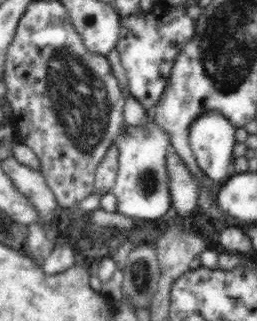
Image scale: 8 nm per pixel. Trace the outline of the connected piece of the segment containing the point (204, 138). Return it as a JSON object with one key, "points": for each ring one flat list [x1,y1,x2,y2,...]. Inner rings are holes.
{"points":[[203,113,191,127,191,148,193,148,197,163,208,180,218,187,226,184,231,177,236,175,233,162,236,158,235,149,239,145,236,137,237,132,238,129,235,128,235,125,219,113]]}

